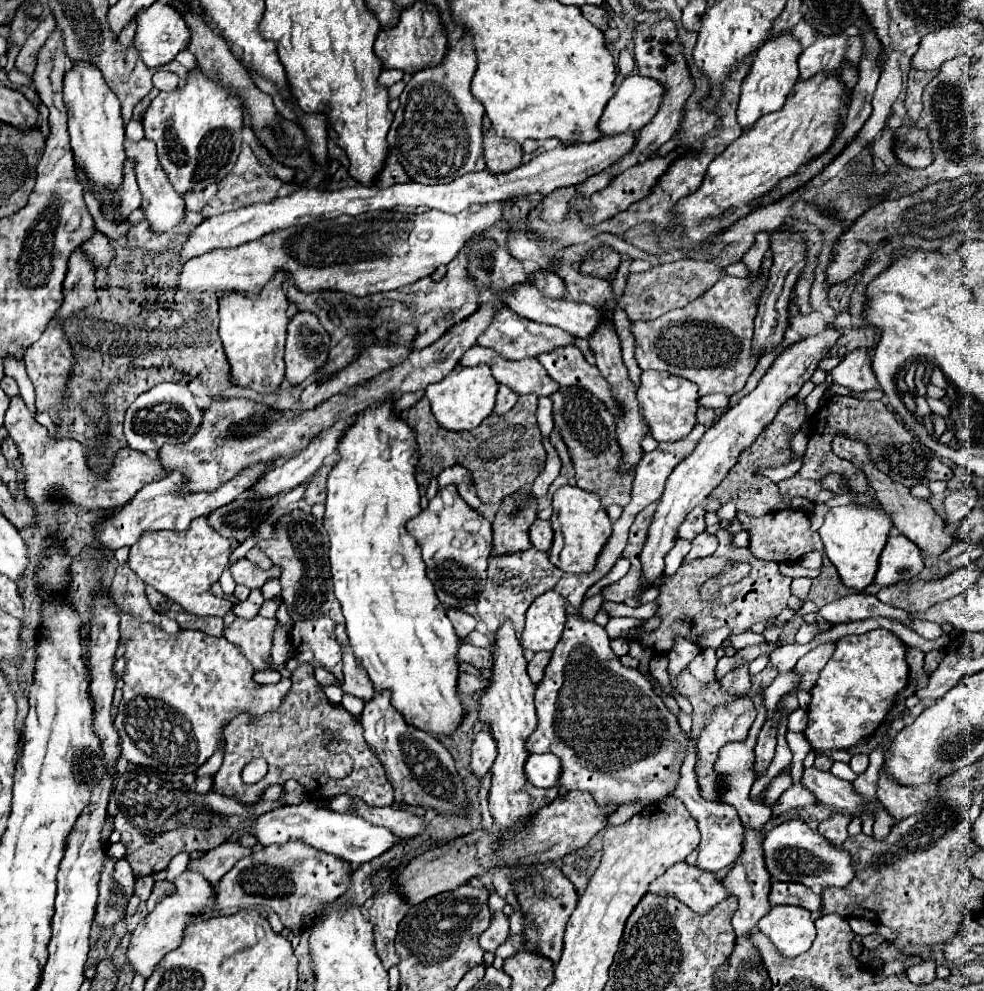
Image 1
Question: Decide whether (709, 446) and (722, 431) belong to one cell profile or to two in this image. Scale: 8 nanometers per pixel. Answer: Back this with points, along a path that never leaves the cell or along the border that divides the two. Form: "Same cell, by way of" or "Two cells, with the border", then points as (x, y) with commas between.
Same cell, by way of (713, 446)

